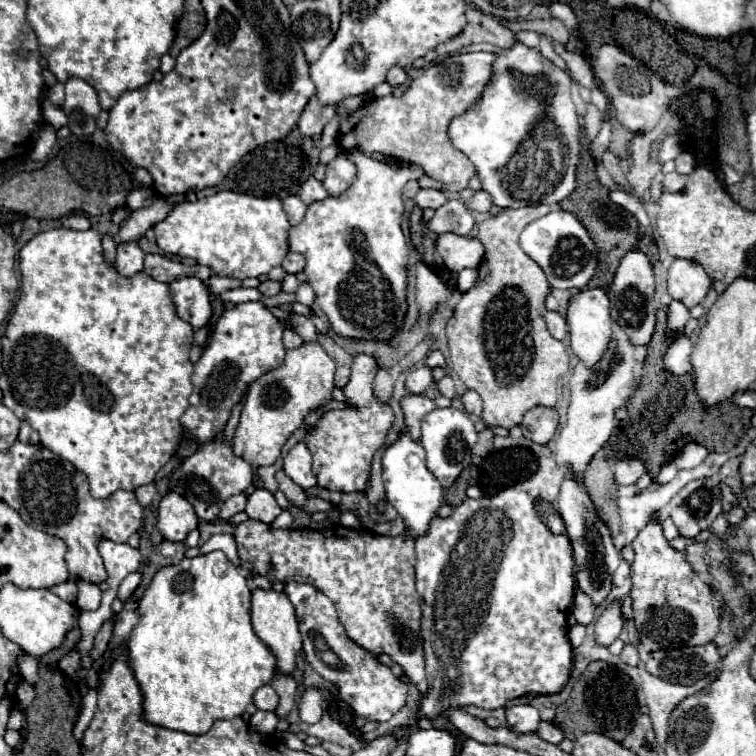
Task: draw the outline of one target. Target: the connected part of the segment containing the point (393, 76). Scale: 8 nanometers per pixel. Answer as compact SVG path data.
M394 66L394 68L390 68L390 70L388 70L386 82L388 82L390 86L400 86L400 84L404 84L404 82L406 82L406 78L408 78L408 76L406 76L406 72L404 72L402 68L396 68L396 66Z

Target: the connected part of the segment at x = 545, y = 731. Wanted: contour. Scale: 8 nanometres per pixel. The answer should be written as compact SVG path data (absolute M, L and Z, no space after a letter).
M544 720L540 722L538 736L540 736L542 740L546 740L546 742L552 742L552 744L558 744L558 742L564 738L562 730L560 730L556 724L552 724L552 722L544 722Z

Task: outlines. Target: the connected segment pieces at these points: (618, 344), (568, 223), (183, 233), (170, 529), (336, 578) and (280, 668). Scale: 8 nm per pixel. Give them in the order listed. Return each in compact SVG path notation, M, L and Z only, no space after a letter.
M614 324L614 336L608 348L608 356L604 356L604 360L600 360L600 364L596 364L594 368L586 368L582 362L578 362L574 368L574 376L570 380L572 402L568 408L566 426L560 430L560 436L556 440L556 462L558 466L570 468L576 480L582 480L590 460L608 442L612 430L618 424L614 420L614 410L626 406L622 396L628 384L634 380L636 362L632 354L632 344L628 344L628 338L620 330L620 326Z
M562 208L552 210L546 216L530 222L520 234L520 246L544 270L552 288L580 290L596 272L598 252L592 238L588 236L580 220Z
M222 190L196 202L180 202L162 222L154 226L156 242L164 252L176 254L180 258L192 258L198 264L208 266L218 276L232 276L238 280L268 274L274 266L280 266L284 256L288 254L288 230L290 222L278 198L258 198L232 190Z
M168 492L158 506L158 530L170 542L184 542L186 536L196 530L198 518L192 506L176 492Z
M246 520L234 526L234 540L238 546L238 556L242 568L250 570L250 574L266 576L270 582L304 582L312 584L324 596L328 596L338 612L338 618L346 630L346 634L360 644L364 650L372 654L388 654L396 664L402 666L404 674L412 684L418 686L420 692L428 690L426 672L424 672L424 650L420 640L420 596L416 592L414 580L414 542L404 540L404 536L380 536L366 528L346 528L346 526L330 526L324 530L276 530L258 520Z
M254 590L252 592L252 628L256 636L268 646L272 656L276 658L276 674L292 676L296 668L296 654L302 650L302 638L298 630L296 612L284 592L266 592L266 590Z

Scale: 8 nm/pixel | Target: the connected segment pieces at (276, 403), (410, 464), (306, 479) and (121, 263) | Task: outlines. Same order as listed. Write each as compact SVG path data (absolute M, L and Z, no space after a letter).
M304 342L298 348L286 350L286 358L284 358L282 366L278 366L274 370L268 370L266 374L262 374L258 380L254 380L248 386L246 402L244 402L244 408L242 408L242 414L240 414L240 424L236 426L234 440L232 440L234 454L244 458L254 468L256 466L270 466L270 464L274 464L276 458L280 456L280 450L282 450L284 442L302 424L304 416L312 408L318 408L318 406L322 406L324 402L328 402L332 398L334 370L336 370L334 360L322 350L322 346L318 342Z
M400 434L400 438L384 452L382 458L382 478L386 486L386 500L396 508L398 516L402 518L406 530L404 534L412 540L424 536L430 530L430 522L436 518L436 510L442 504L444 488L440 482L428 472L424 464L424 448L416 444L408 434Z
M298 442L284 456L284 472L300 486L316 486L316 476L312 474L312 456L304 442Z
M122 242L116 246L116 268L122 276L132 276L142 270L144 252L136 242Z

